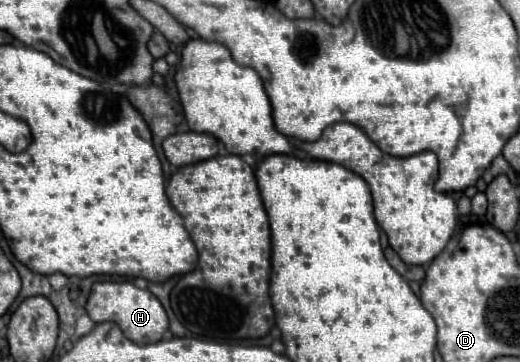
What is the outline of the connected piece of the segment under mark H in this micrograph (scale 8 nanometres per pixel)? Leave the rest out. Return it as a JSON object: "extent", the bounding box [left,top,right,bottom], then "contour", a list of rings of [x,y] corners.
{"extent":[86,281,168,343],"contour":[[[98,281],[92,285],[92,293],[86,303],[86,311],[92,321],[114,321],[120,325],[122,333],[130,337],[134,343],[156,343],[162,339],[164,331],[168,329],[168,315],[162,303],[148,291],[136,287],[133,281]]]}

